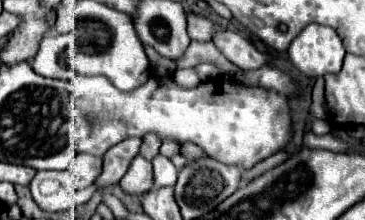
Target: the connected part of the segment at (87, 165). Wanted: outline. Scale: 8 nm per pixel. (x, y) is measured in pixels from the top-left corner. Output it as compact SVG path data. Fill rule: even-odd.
M76 152L76 166L72 172L80 178L82 186L90 186L98 178L98 172L102 172L102 158L86 152Z

